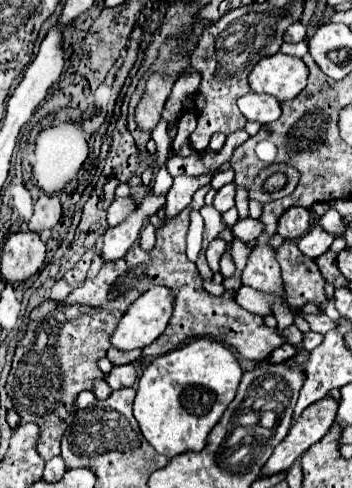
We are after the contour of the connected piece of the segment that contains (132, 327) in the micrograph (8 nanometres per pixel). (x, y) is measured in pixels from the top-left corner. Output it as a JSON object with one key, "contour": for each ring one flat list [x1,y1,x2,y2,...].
{"contour":[[154,286,130,304,126,314,116,324,110,344,122,352,152,344,164,330,172,312,170,290]]}

